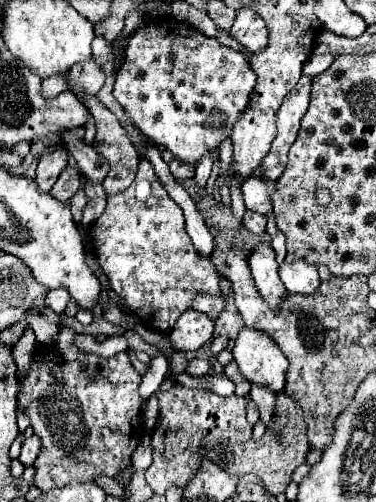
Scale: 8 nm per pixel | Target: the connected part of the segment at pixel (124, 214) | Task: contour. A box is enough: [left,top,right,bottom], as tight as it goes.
[92,160,222,334]

